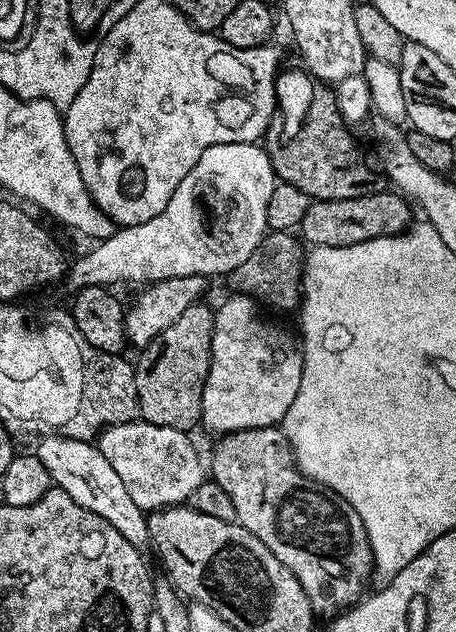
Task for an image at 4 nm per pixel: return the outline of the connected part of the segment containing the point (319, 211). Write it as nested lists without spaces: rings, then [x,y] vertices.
[[[383,189],[375,195],[352,197],[351,199],[316,199],[308,205],[300,235],[311,248],[343,247],[360,245],[360,241],[372,241],[381,235],[396,235],[411,226],[412,207],[401,194]]]

